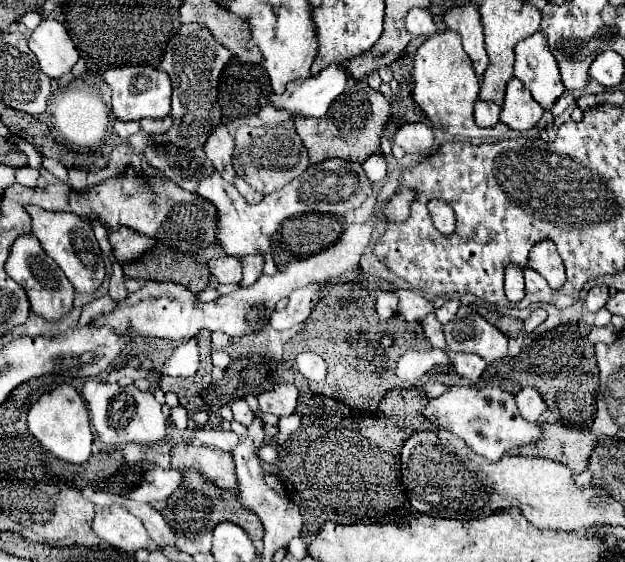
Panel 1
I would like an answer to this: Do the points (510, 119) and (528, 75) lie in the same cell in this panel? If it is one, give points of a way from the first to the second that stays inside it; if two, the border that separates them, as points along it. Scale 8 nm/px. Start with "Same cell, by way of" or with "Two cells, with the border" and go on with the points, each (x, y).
Two cells, with the border (514, 77), (524, 84), (524, 88), (531, 92), (532, 98), (536, 100), (543, 110)

